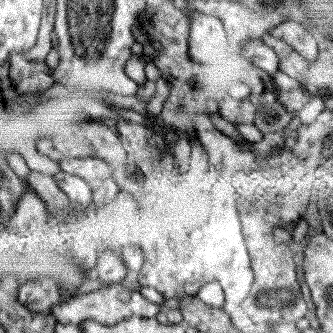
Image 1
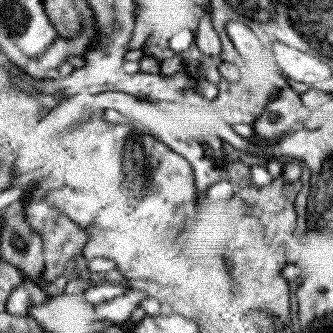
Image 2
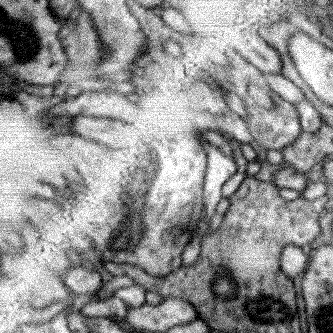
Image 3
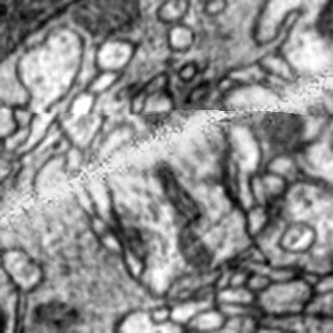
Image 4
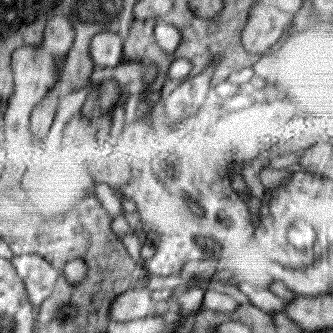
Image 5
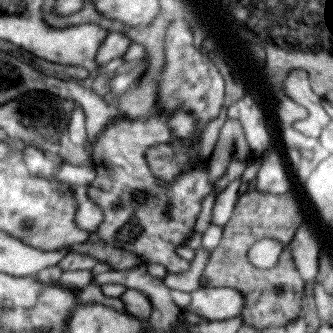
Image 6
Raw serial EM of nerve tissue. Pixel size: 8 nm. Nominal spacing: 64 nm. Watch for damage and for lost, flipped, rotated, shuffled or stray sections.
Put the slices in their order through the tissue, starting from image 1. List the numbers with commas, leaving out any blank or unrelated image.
1, 2, 3, 4, 5, 6

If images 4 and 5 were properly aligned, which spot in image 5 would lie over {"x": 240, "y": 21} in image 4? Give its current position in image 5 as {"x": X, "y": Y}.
{"x": 236, "y": 25}

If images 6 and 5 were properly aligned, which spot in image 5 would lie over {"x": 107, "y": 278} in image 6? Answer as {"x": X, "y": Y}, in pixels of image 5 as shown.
{"x": 226, "y": 288}

